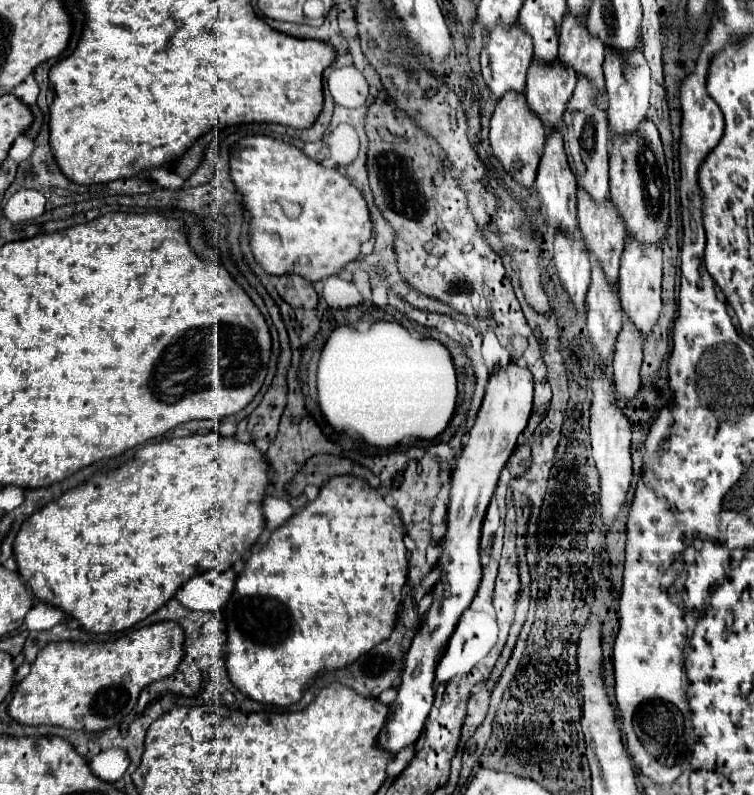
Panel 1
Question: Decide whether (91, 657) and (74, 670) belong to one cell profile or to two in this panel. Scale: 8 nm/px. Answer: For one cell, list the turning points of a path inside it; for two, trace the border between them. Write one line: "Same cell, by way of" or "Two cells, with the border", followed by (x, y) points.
Same cell, by way of (85, 670)

